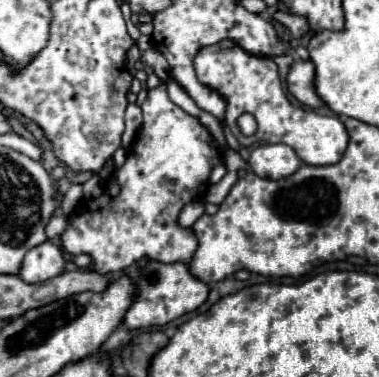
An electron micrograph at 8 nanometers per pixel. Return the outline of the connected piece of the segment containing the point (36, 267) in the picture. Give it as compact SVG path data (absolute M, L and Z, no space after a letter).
M46 241L34 251L26 253L26 259L22 263L22 271L18 273L22 281L26 283L42 283L56 275L60 275L64 269L64 257L62 249L54 245L52 241Z

